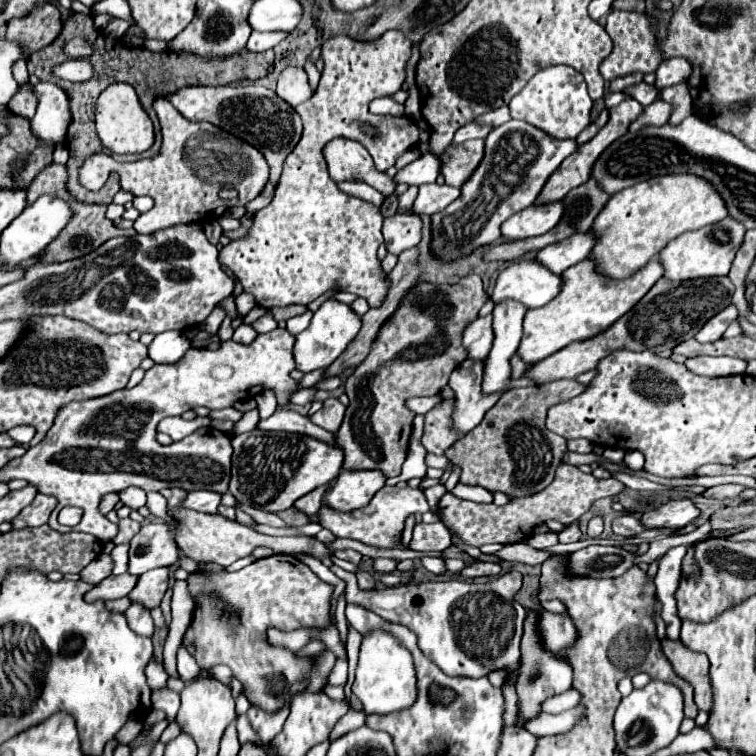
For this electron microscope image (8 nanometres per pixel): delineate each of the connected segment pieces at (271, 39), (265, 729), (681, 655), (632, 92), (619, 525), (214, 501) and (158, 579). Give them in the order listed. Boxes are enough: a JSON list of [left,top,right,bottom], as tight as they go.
[[246,31,288,51],[248,705,290,743],[662,639,712,711],[626,83,658,107],[612,515,646,537],[182,491,220,513],[128,567,170,609]]

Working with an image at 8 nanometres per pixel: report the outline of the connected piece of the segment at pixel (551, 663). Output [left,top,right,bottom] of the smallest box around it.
[516,611,572,727]

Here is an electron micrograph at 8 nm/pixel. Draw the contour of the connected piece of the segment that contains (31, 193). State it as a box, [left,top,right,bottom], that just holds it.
[28,163,72,205]

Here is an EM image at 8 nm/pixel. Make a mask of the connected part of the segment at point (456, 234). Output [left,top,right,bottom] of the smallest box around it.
[432,119,578,261]

